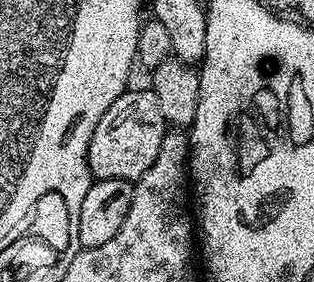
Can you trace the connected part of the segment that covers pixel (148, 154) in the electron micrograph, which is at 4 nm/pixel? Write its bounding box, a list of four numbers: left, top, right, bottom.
[88,88,169,183]

